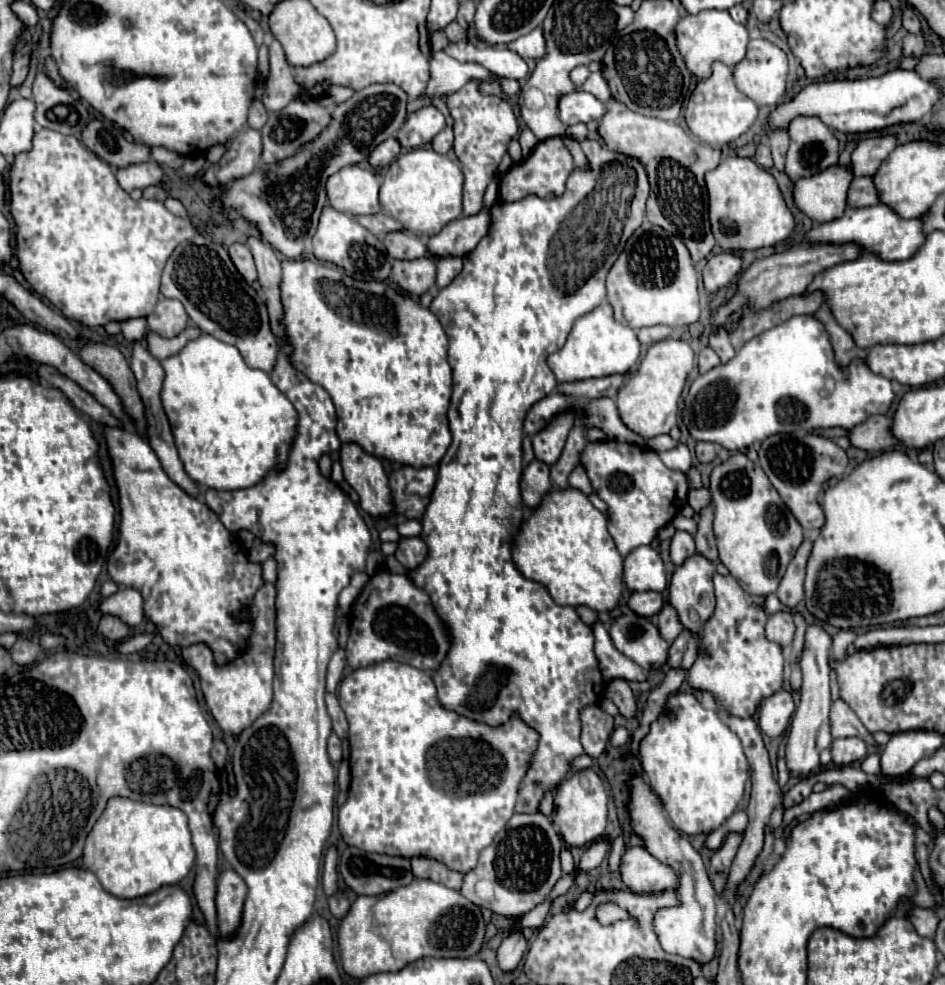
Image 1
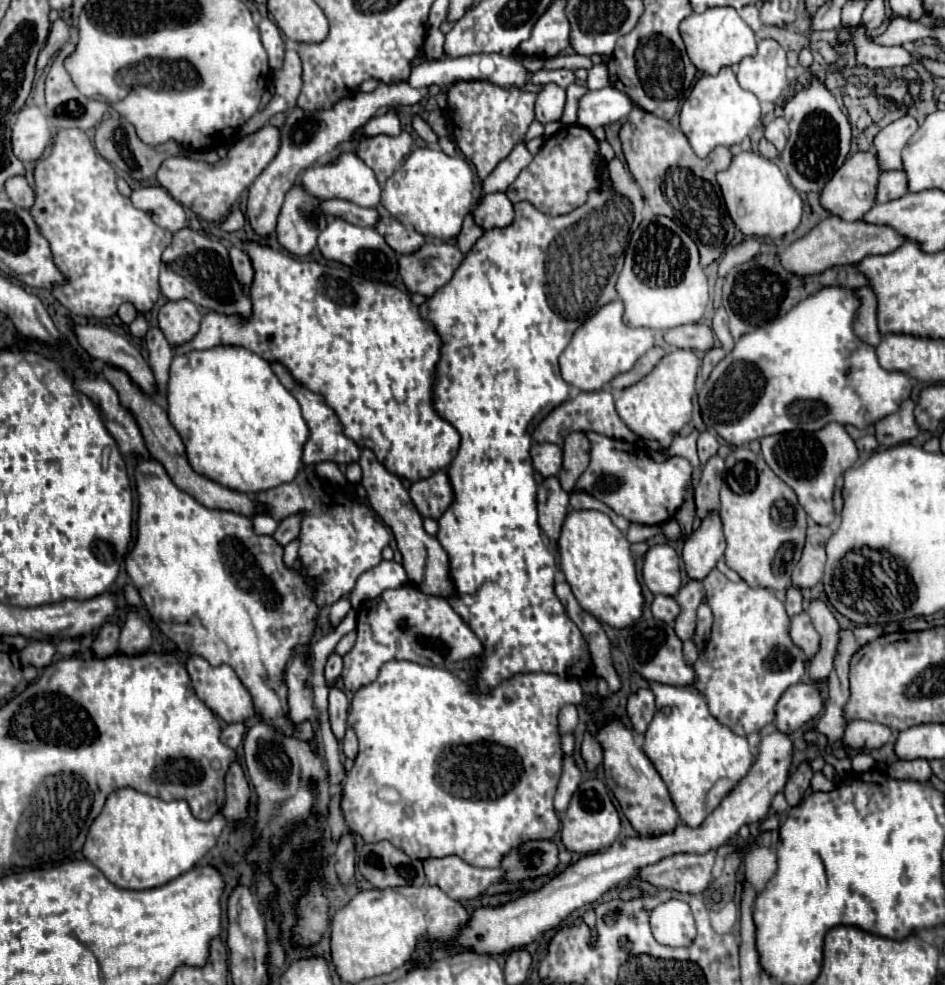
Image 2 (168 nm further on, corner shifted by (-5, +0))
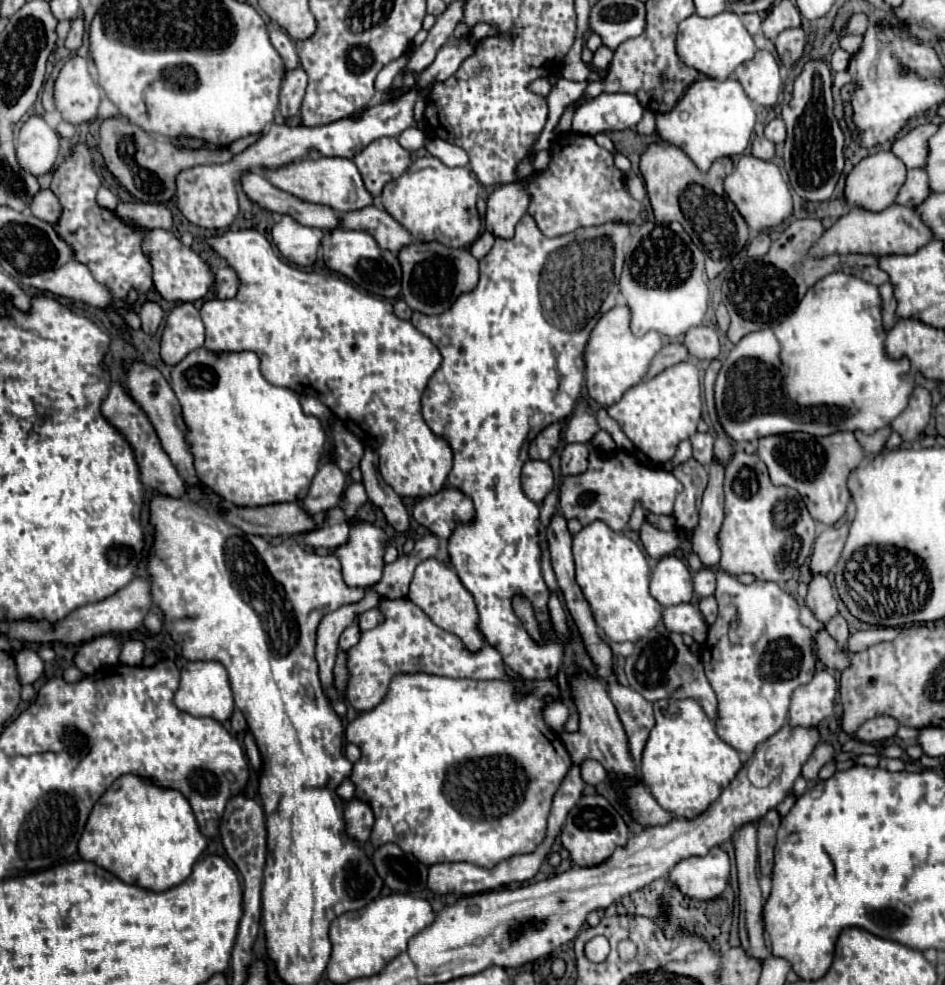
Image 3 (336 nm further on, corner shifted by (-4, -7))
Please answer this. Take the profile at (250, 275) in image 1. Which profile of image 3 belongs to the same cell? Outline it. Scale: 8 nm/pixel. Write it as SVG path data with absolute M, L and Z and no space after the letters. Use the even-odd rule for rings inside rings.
M226 265L226 267L216 271L216 295L218 295L218 299L232 299L232 297L236 297L238 287L240 287L240 279L234 273L232 267Z

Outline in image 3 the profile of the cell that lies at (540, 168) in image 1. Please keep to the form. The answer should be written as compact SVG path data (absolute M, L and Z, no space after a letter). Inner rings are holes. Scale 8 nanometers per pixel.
M560 133L550 147L550 163L544 171L528 177L528 213L548 237L570 233L582 225L602 225L606 221L634 221L642 205L626 193L624 173L612 163L612 153L596 145L594 137L580 133Z

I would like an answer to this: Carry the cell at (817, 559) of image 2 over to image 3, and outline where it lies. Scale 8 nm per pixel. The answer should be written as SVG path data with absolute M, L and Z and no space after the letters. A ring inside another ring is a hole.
M848 523L842 527L828 527L826 531L822 531L812 545L812 555L810 555L810 573L812 575L828 575L832 571L832 567L836 565L844 541L848 535Z

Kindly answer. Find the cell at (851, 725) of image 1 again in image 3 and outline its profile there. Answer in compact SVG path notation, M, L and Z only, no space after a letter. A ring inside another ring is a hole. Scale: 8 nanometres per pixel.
M836 615L836 617L826 625L826 631L830 633L830 637L834 637L834 641L838 641L838 645L842 645L842 649L848 647L848 637L850 637L850 633L848 633L846 621L844 621L840 615Z

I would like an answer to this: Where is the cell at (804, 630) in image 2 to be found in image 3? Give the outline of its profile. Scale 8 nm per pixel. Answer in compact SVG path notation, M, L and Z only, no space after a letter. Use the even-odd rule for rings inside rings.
M816 631L814 633L814 655L828 667L828 669L838 669L838 671L844 671L848 667L848 661L850 661L850 655L844 653L842 649L838 649L836 641L824 631Z

